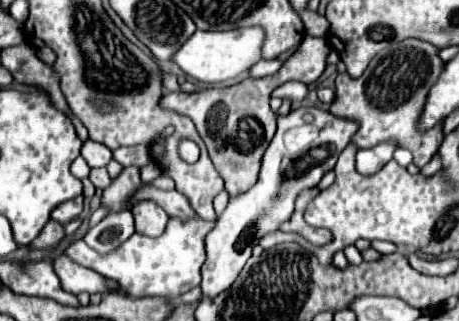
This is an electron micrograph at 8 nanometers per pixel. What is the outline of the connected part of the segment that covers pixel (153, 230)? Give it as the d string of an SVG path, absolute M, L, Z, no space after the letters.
M142 200L132 208L136 220L136 232L144 236L160 236L168 224L168 214L152 200Z

